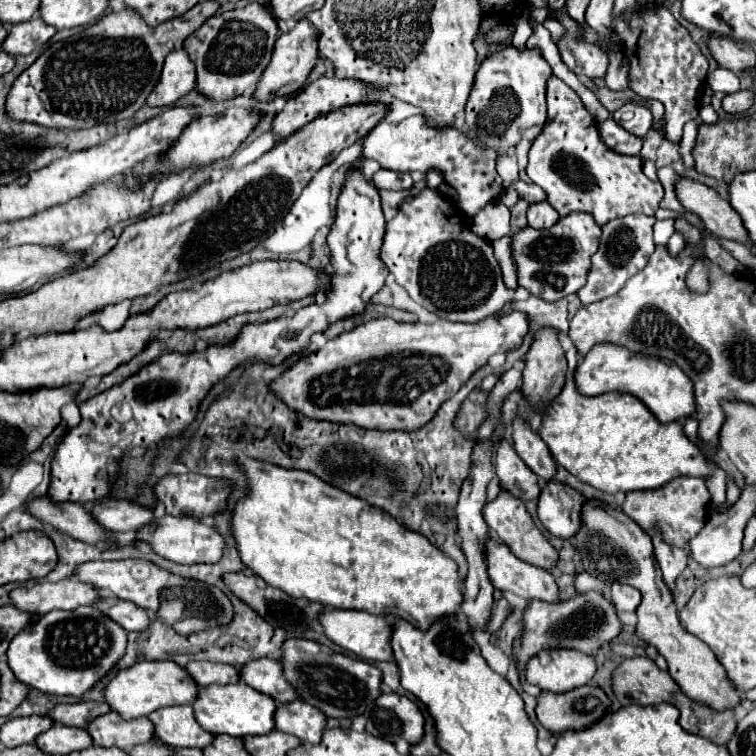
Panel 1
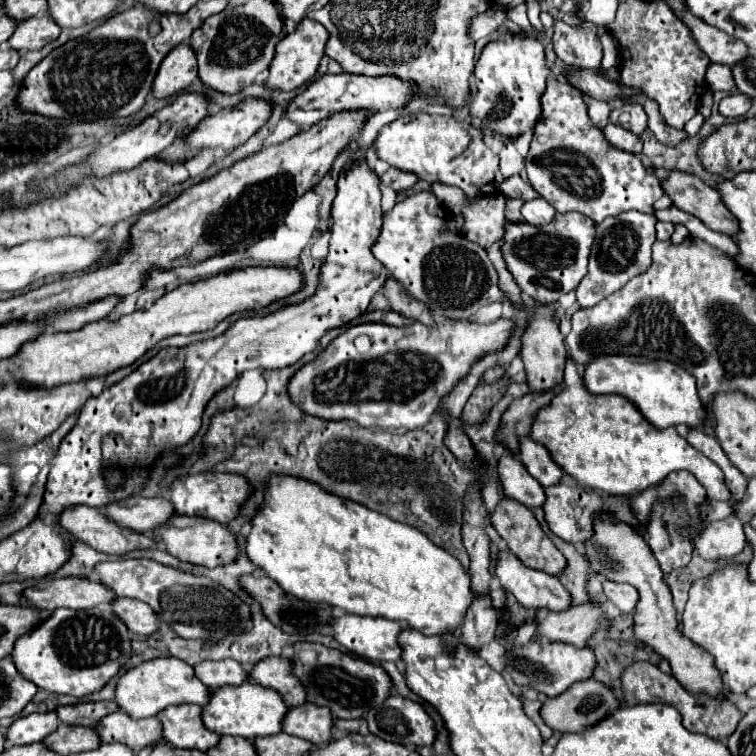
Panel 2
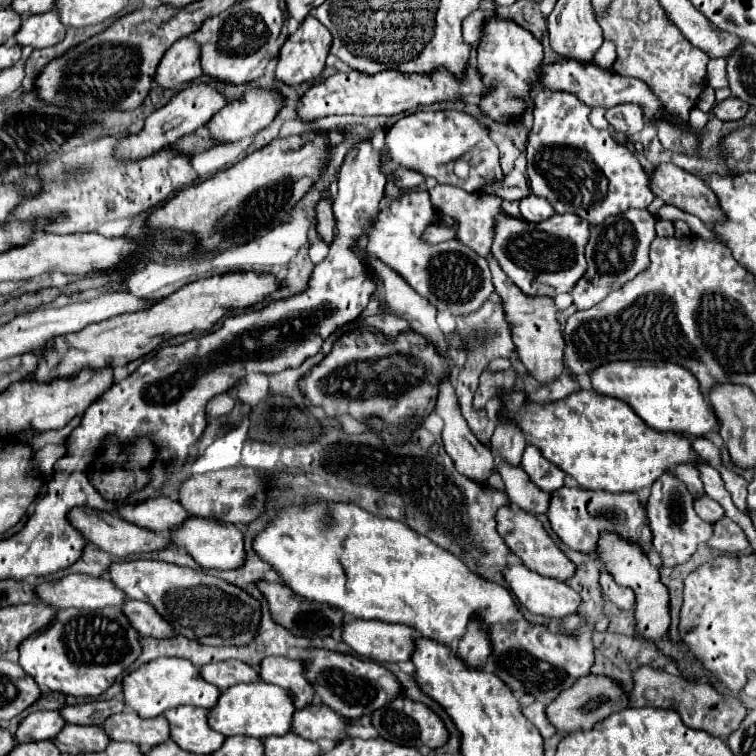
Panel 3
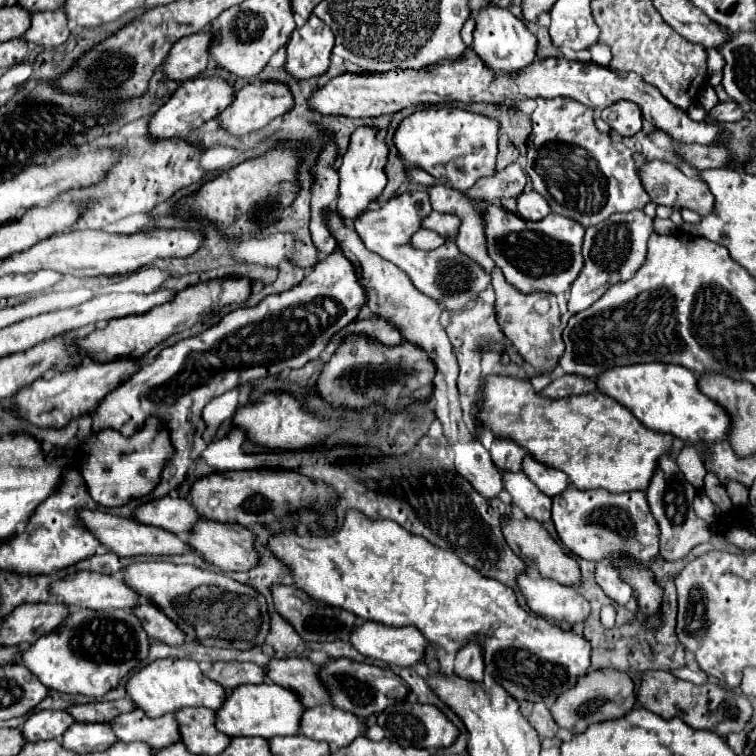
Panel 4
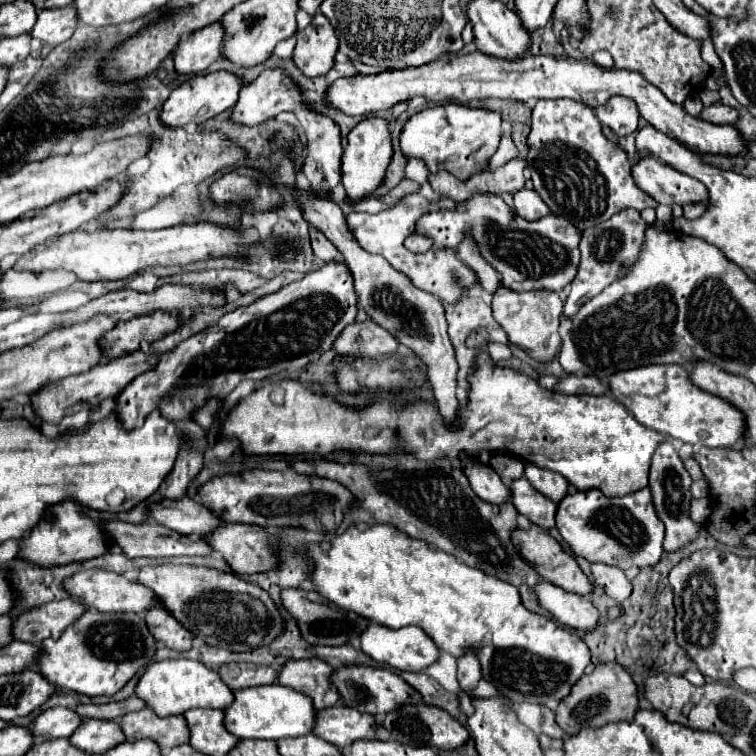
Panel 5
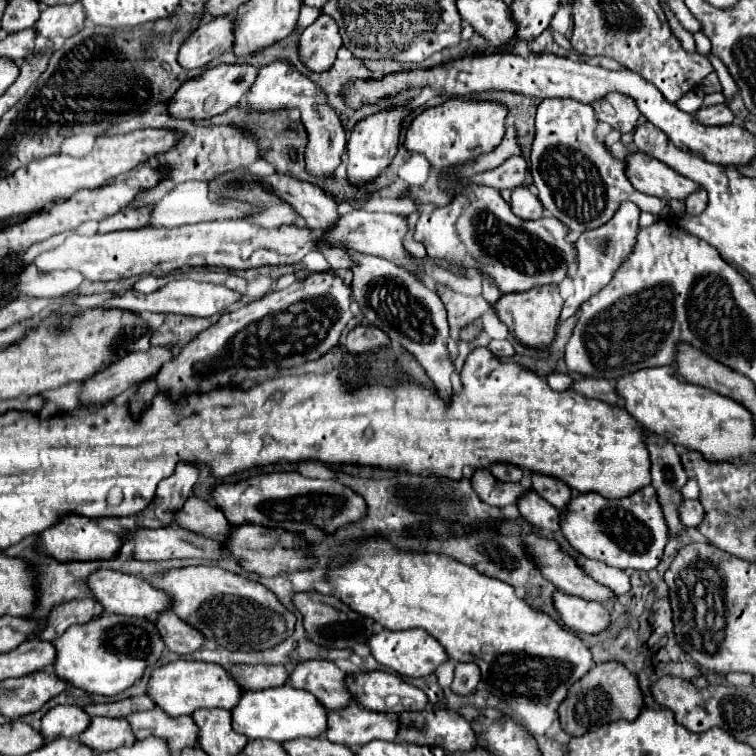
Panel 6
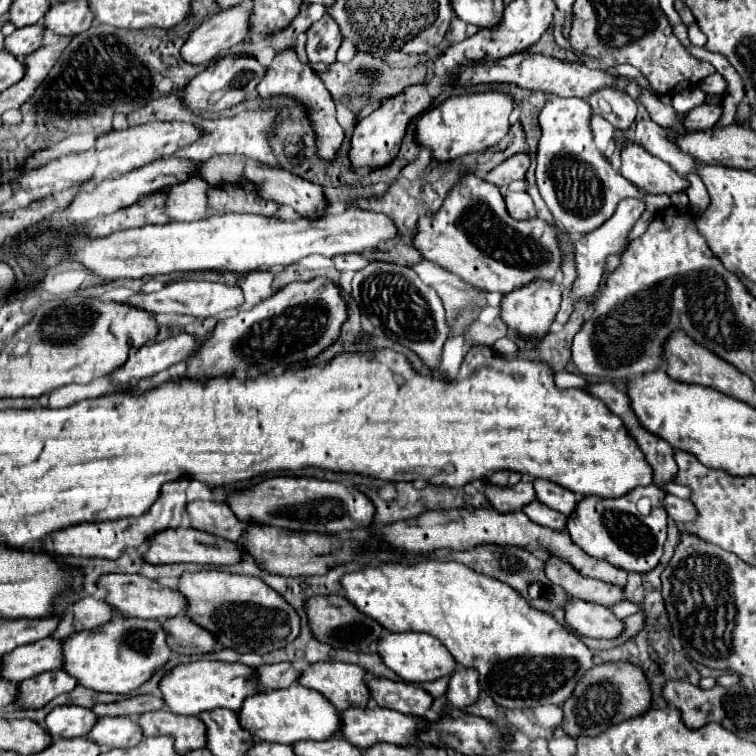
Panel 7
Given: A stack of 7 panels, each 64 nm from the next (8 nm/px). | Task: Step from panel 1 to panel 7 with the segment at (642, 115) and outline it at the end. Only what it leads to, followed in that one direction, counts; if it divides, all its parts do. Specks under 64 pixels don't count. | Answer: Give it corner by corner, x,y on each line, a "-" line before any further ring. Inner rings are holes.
610,86
590,94
588,104
592,106
592,112
606,118
614,128
622,132
626,132
632,126
638,110
638,102
632,100
632,96

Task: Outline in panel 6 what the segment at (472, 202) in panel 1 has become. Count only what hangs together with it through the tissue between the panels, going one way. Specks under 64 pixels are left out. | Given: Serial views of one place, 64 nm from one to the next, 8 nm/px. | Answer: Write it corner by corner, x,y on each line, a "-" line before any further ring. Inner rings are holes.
448,98
440,106
426,108
418,114
408,132
406,132
406,148
410,152
426,154
434,168
462,164
470,158
476,158
484,152
490,152
504,138
506,126
504,120
508,116
508,108
496,100
466,100
466,98

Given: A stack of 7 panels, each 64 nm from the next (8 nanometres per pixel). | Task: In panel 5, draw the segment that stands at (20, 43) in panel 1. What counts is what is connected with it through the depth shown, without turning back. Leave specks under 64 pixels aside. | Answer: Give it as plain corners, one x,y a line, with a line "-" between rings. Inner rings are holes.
74,6
40,10
38,20
36,20
34,28
30,30
30,36
42,40
44,44
56,46
74,34
74,30
78,28
78,22
80,20
76,18

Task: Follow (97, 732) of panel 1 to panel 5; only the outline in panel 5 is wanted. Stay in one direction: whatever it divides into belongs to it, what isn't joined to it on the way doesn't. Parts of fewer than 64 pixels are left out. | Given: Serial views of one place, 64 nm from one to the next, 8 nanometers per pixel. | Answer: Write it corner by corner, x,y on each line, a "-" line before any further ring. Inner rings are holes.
150,708
130,712
122,718
124,734
130,742
152,738
160,748
176,748
190,742
190,728
184,716
158,716

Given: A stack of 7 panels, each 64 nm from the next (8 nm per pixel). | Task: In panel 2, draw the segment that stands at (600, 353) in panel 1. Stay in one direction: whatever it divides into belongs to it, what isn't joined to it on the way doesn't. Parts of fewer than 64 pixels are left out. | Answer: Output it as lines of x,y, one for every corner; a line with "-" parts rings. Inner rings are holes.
602,356
584,370
584,384
592,394
620,394
628,398
642,412
642,416
660,430
680,424
686,428
700,428
708,420
708,414
696,392
696,378
684,368
678,368
666,360
632,364
628,362
628,356

